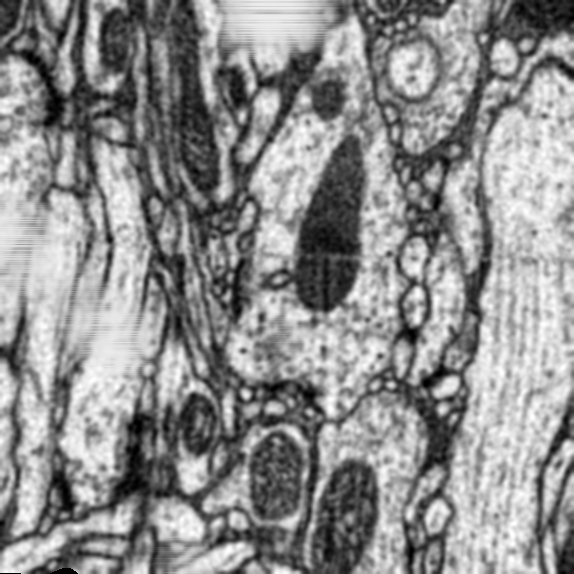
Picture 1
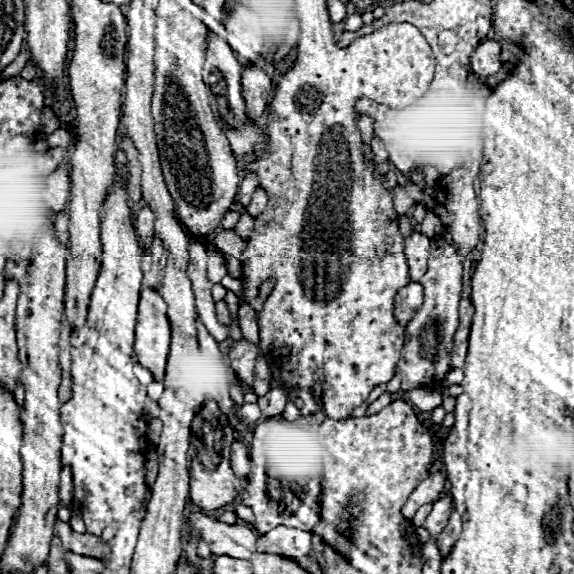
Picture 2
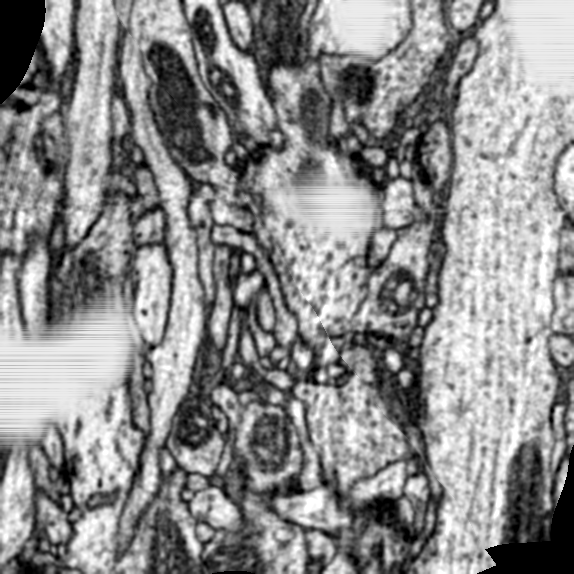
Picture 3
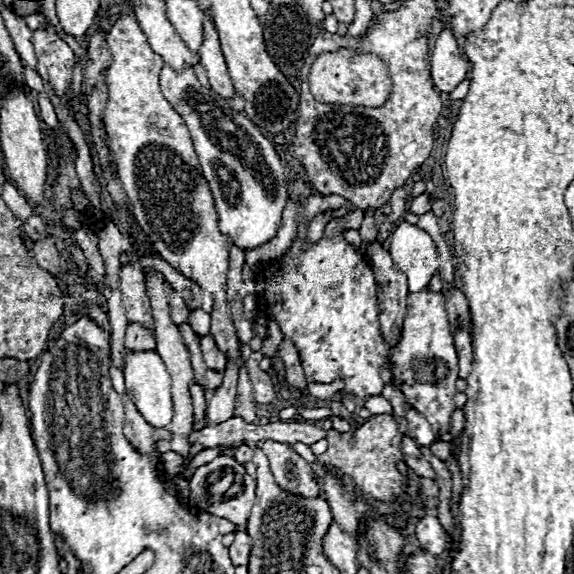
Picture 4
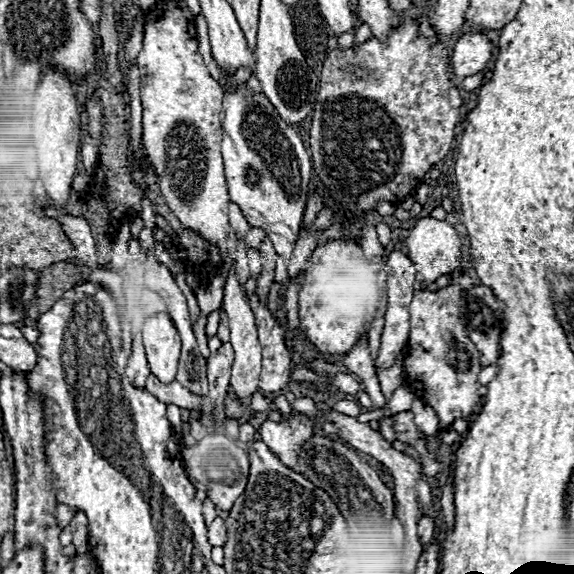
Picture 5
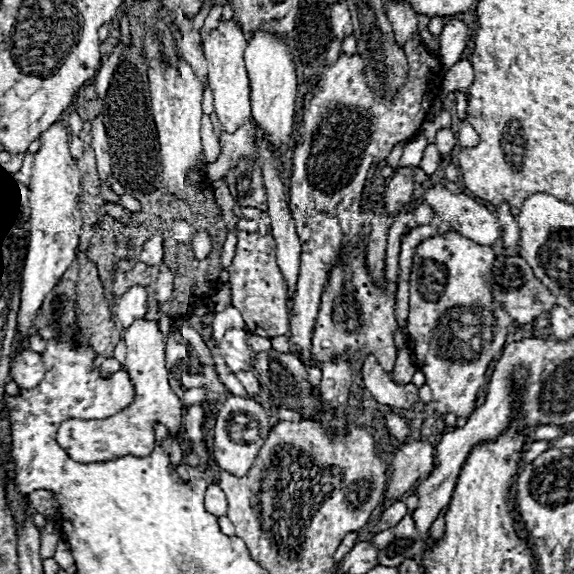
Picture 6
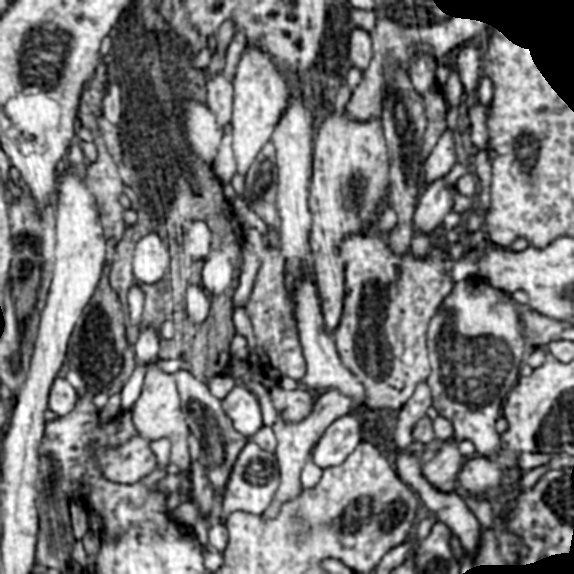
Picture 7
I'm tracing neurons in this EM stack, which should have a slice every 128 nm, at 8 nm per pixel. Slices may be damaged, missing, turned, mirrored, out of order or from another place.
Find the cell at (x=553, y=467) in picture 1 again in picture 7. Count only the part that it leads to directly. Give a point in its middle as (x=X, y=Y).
(x=565, y=351)

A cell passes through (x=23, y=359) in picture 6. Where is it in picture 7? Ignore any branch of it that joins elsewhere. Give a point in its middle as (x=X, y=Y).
(x=63, y=397)

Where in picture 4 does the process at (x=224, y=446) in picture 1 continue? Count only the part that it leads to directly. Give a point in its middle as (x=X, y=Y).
(x=244, y=455)

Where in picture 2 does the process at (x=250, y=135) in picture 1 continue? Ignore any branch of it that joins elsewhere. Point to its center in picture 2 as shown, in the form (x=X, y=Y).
(x=257, y=82)

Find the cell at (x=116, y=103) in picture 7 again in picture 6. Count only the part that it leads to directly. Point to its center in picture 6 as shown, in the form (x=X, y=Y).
(x=104, y=79)

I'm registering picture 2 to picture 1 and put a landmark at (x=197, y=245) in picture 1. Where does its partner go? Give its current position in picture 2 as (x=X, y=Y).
(x=192, y=248)

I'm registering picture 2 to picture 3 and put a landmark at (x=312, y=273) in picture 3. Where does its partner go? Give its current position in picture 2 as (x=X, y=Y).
(x=335, y=331)

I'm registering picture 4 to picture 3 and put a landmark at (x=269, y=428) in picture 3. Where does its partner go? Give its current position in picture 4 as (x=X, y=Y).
(x=289, y=469)

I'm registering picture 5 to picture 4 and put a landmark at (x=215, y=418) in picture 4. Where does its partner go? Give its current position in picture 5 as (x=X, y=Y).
(x=215, y=386)

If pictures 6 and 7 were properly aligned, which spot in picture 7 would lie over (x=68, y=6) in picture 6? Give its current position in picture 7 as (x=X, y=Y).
(x=67, y=23)

